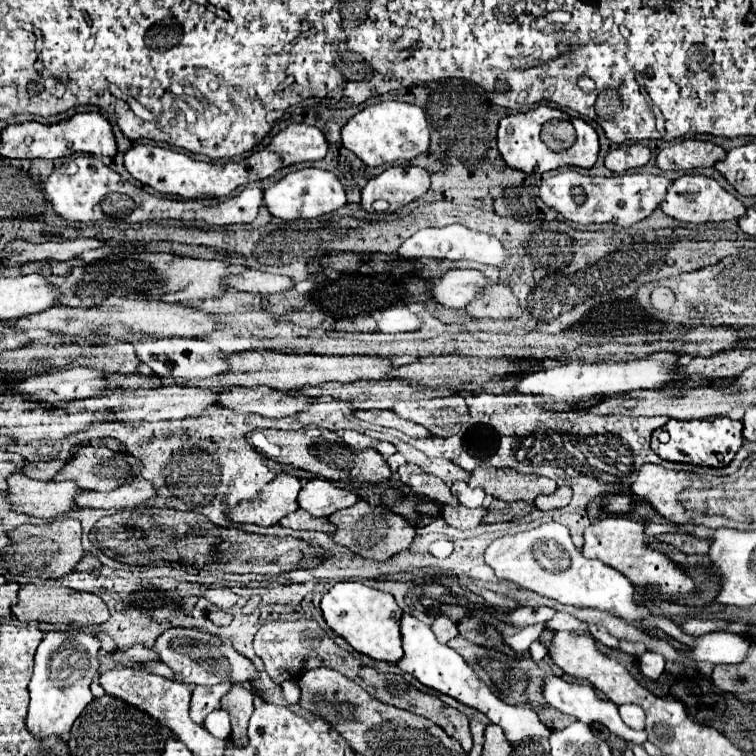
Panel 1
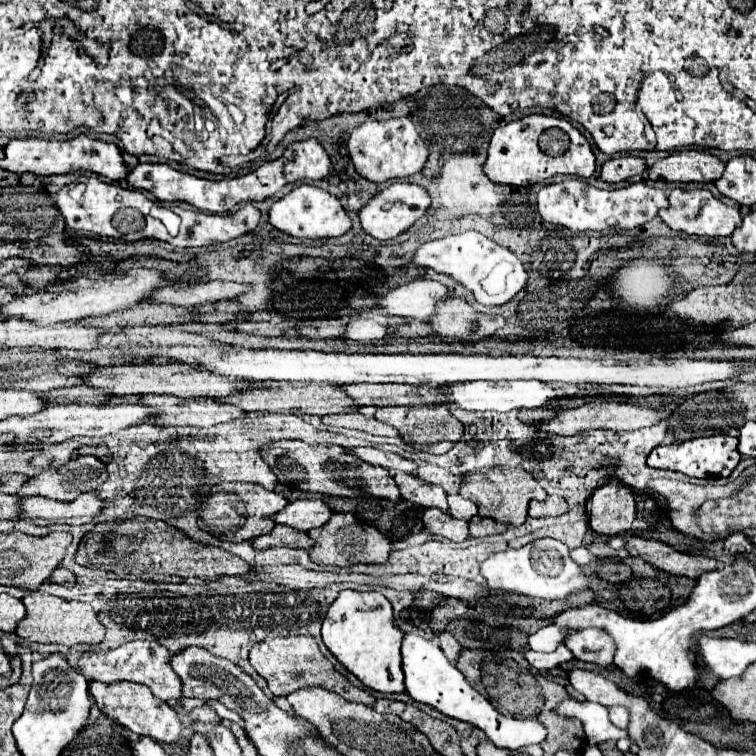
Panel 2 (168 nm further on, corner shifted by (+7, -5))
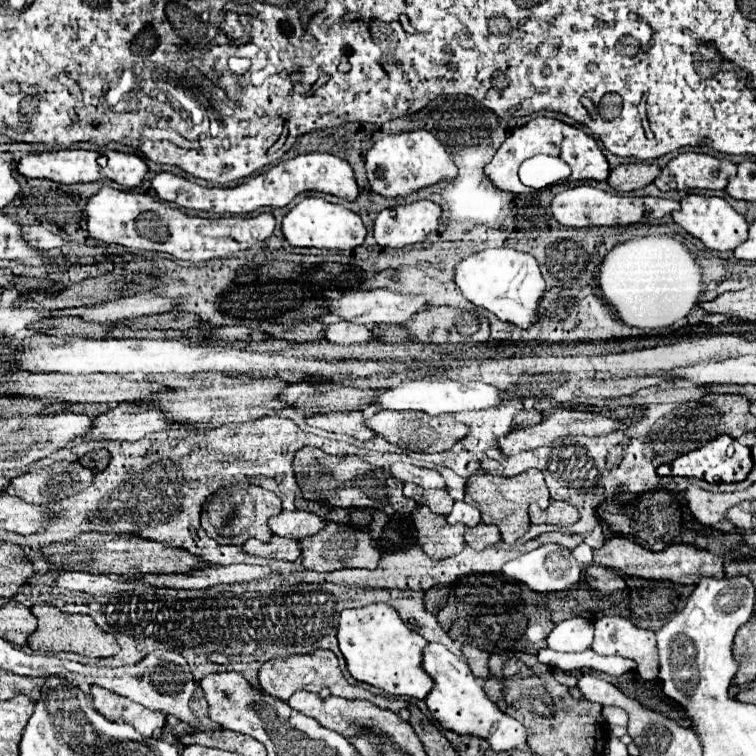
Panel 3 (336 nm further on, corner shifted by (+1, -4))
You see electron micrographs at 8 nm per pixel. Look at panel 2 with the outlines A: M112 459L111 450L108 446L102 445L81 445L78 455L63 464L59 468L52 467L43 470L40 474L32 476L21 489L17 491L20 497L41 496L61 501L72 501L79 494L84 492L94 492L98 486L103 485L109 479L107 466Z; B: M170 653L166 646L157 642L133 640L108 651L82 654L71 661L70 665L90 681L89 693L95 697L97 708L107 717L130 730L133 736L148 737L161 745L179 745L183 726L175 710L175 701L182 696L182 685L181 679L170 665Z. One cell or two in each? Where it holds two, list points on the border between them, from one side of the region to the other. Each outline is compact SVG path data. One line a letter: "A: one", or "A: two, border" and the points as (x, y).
A: two, border (78, 455), (94, 455), (105, 464)
B: two, border (90, 681), (111, 683), (130, 680), (141, 683), (156, 697), (174, 706)

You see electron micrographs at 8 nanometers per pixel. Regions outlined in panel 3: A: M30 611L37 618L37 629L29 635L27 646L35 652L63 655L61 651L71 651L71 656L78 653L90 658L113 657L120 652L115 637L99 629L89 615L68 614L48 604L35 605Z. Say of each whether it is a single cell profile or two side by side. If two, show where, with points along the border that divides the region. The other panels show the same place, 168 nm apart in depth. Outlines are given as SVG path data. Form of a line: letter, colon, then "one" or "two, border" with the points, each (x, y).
A: one

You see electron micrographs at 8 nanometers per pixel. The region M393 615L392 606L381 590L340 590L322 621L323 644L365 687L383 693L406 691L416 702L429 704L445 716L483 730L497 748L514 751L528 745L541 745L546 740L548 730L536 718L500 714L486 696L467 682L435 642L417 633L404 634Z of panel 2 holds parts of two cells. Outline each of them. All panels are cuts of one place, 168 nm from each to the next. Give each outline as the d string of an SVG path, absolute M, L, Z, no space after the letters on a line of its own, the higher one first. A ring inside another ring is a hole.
M340 590L329 604L321 626L323 644L332 655L365 687L383 693L405 691L401 654L404 632L394 621L393 615L392 606L381 590Z
M409 632L404 634L401 654L405 691L416 702L429 704L445 716L473 724L483 730L497 748L514 751L528 745L541 745L546 740L548 730L536 718L500 714L486 696L482 696L467 682L463 673L449 662L435 642Z

